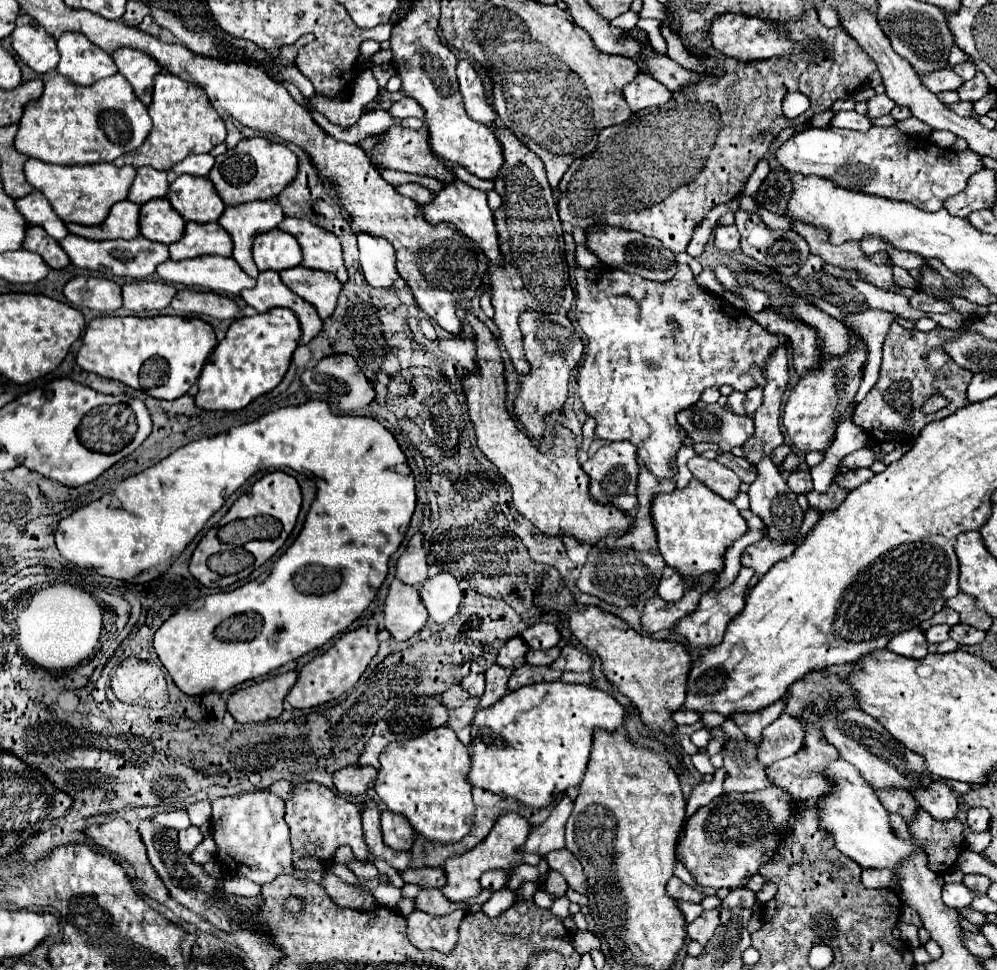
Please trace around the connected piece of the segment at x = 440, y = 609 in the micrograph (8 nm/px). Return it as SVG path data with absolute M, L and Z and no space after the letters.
M439 572L437 576L427 578L419 588L419 596L429 610L429 618L437 624L449 622L457 614L461 602L459 584L449 572Z

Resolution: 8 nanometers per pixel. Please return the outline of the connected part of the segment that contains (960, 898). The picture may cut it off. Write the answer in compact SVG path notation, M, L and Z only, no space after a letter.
M955 882L955 884L945 884L943 886L943 902L949 908L963 908L969 906L979 894L969 890L963 882Z

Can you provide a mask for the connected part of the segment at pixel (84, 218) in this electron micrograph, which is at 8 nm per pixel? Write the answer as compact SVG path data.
M29 158L25 162L25 178L35 190L45 194L53 212L65 224L75 222L83 226L97 226L107 218L107 212L115 202L127 198L129 186L135 178L135 168L133 166L117 168L115 164L107 162L93 166L55 166Z

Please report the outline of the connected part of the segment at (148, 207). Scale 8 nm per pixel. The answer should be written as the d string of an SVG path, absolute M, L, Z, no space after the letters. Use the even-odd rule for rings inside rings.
M155 198L141 206L141 236L161 244L177 242L185 232L185 220L167 204L167 198Z

